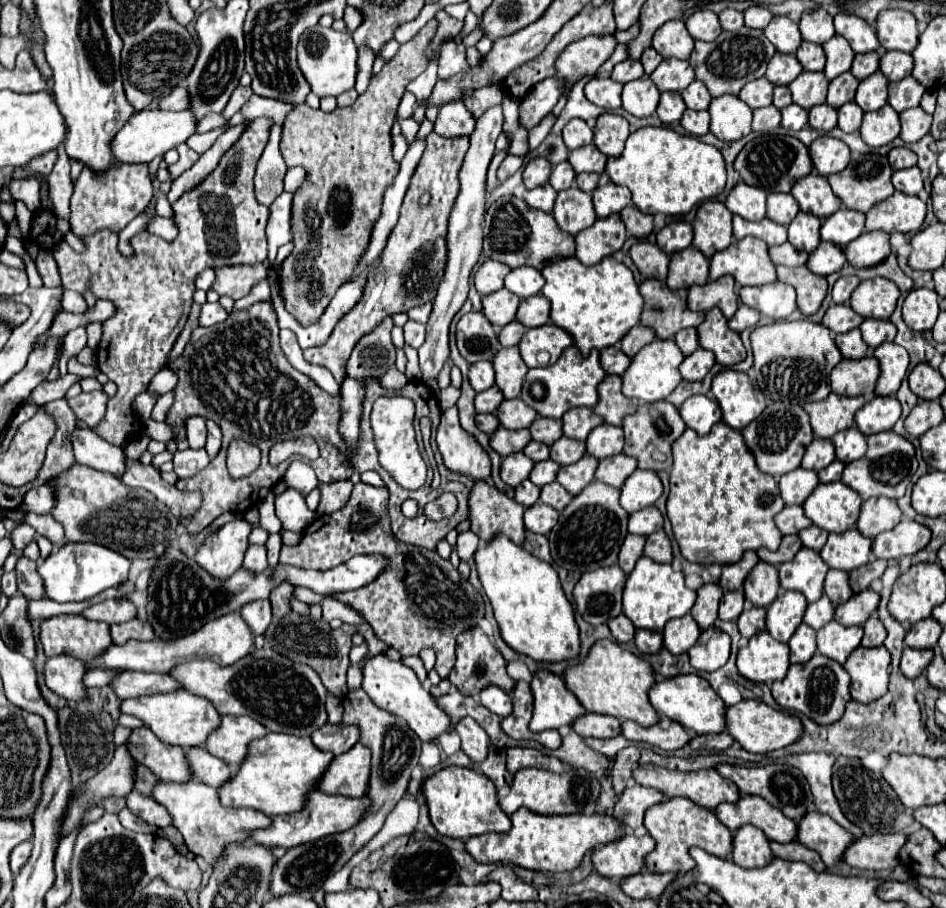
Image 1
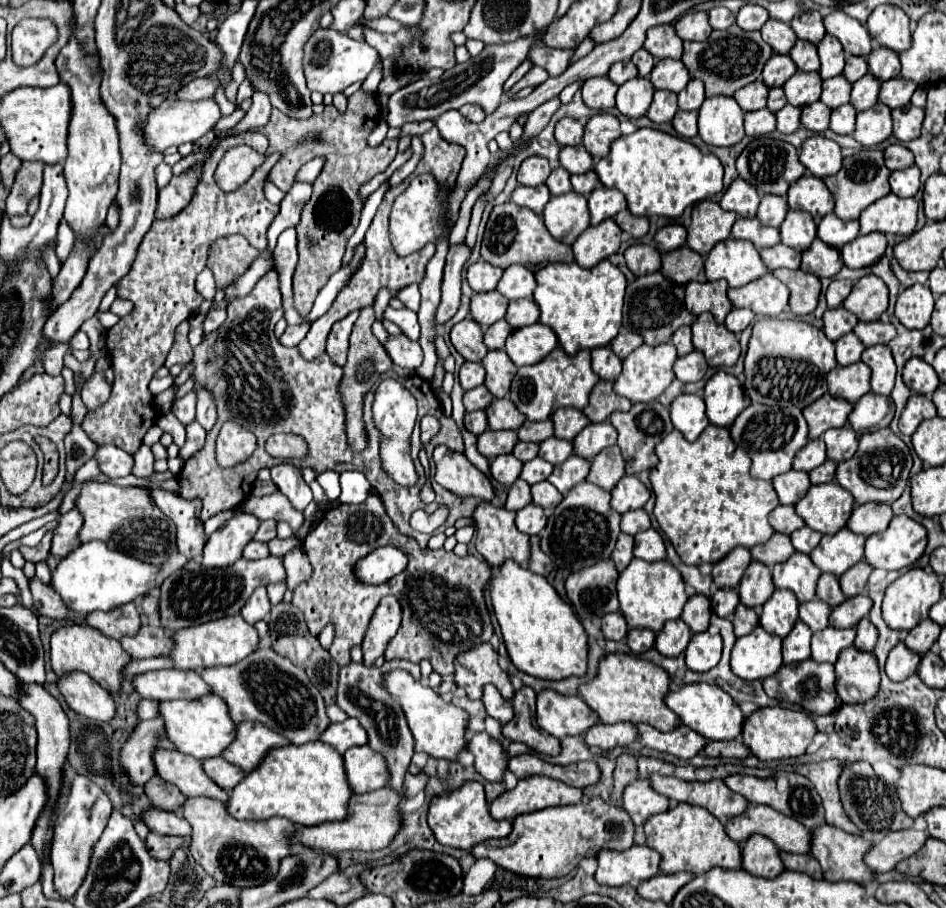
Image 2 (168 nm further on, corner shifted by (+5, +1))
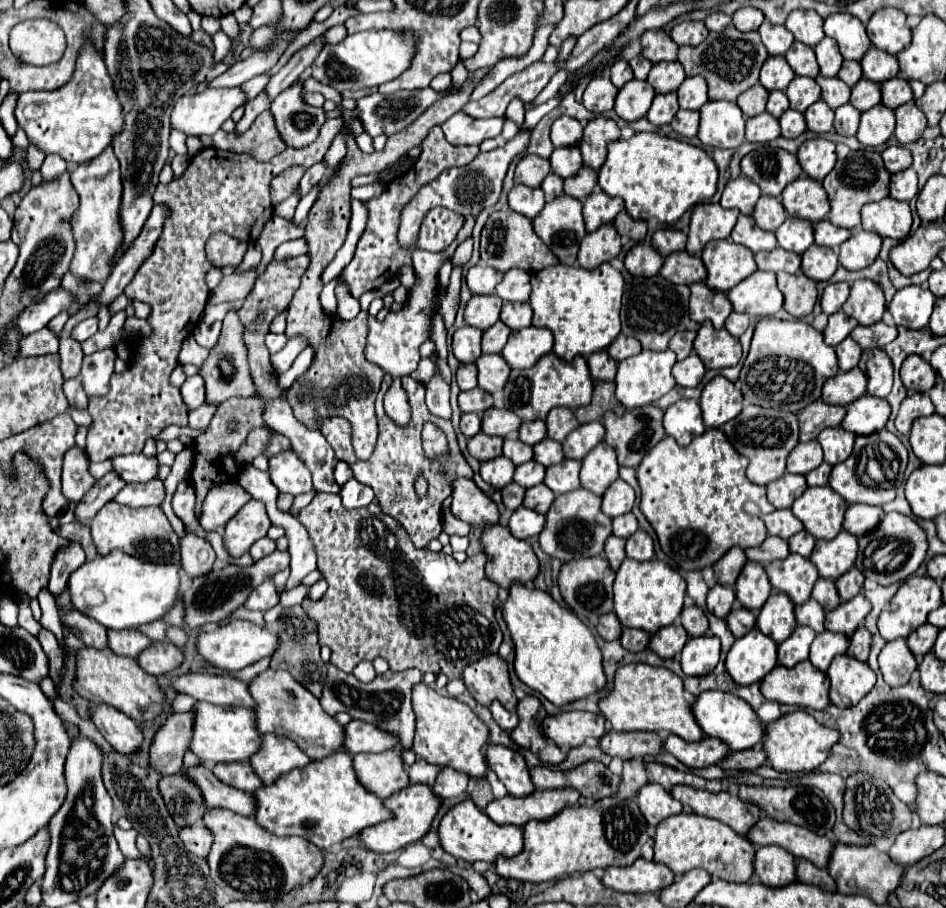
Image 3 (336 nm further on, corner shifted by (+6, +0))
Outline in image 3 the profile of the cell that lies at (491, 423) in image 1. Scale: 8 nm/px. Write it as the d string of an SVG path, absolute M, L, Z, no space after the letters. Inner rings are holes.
M468 413L468 415L462 415L462 421L460 421L460 431L470 439L474 437L476 433L480 433L480 417L476 413Z

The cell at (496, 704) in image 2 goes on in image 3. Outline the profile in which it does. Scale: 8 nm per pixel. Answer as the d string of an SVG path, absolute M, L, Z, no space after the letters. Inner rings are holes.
M494 701L494 703L490 705L490 711L492 711L496 723L498 723L504 731L512 731L512 729L518 725L518 715L516 715L516 711L506 711L506 709L500 705L500 701Z

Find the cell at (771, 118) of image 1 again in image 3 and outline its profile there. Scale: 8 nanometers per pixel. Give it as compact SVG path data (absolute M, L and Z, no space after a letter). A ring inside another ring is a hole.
M768 111L746 119L746 141L768 143L768 141L772 141L776 137L780 137L778 119L772 117Z

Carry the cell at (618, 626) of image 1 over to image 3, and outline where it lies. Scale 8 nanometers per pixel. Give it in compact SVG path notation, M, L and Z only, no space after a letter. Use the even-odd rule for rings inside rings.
M606 613L600 617L600 623L596 625L596 631L600 633L602 639L606 641L616 641L620 639L620 633L622 633L622 625L616 617L616 613Z

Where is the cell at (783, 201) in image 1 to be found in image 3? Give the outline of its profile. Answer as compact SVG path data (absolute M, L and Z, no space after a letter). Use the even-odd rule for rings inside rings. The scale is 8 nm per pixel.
M762 195L760 201L754 207L752 217L754 217L754 221L756 221L756 225L760 229L776 231L784 223L784 219L786 219L786 209L784 209L784 205L776 197Z

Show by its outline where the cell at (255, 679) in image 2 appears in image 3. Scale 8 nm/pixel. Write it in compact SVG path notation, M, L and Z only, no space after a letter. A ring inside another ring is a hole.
M268 667L248 683L248 693L252 693L254 699L256 729L260 729L260 733L278 733L296 741L296 745L310 759L322 759L332 751L342 749L344 727L334 717L324 713L320 701L308 693L308 689L304 689L304 685L300 685L288 671Z

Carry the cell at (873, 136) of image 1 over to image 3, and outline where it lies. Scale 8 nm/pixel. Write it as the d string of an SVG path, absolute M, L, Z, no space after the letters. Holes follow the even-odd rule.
M882 103L864 111L860 117L858 141L866 147L884 145L894 133L894 111L888 111Z

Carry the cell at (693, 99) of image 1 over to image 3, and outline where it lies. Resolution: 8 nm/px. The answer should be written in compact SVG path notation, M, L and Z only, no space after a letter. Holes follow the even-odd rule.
M686 77L684 83L676 91L680 109L698 111L708 101L708 93L706 91L708 91L706 89L706 81L702 77Z

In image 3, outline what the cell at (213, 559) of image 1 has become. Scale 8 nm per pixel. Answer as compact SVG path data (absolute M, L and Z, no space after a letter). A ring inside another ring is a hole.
M246 503L224 527L224 547L230 557L242 557L248 553L250 545L266 535L270 519L266 515L264 503Z

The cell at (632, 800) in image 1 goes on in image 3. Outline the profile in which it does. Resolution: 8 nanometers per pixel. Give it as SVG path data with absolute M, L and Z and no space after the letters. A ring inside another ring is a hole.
M648 783L640 793L636 795L636 803L648 821L648 833L654 831L654 827L664 821L670 815L678 815L682 811L682 803L672 799L670 793L660 787L658 783Z

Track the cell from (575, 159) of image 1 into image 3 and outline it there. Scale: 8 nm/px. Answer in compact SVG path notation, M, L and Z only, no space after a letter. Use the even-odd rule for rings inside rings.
M560 147L560 149L554 149L550 157L550 165L552 165L552 173L566 179L570 175L576 175L584 163L578 147Z

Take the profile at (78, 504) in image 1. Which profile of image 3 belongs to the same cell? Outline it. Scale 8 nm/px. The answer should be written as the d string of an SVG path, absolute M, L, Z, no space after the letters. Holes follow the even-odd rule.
M108 501L108 505L104 505L104 509L100 509L100 513L92 519L90 533L98 553L110 553L112 549L120 549L148 563L178 563L180 561L178 535L174 533L170 521L166 519L160 507L132 509L116 501Z

